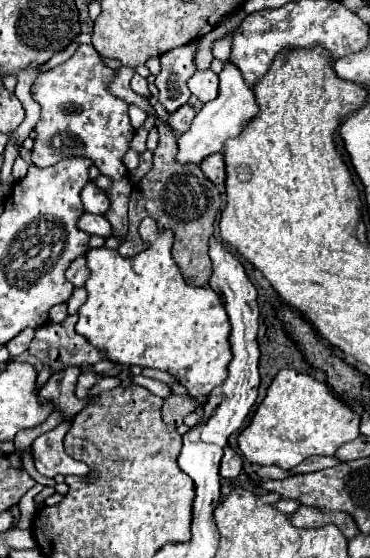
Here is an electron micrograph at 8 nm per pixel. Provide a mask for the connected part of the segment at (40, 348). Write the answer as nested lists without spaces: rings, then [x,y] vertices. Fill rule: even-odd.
[[[68,315],[62,323],[56,323],[56,325],[42,325],[40,329],[36,329],[36,335],[30,343],[30,355],[38,357],[44,365],[50,365],[54,371],[60,371],[64,367],[70,367],[70,365],[94,365],[98,361],[104,361],[106,359],[106,353],[96,349],[86,337],[78,335],[76,329],[76,315]]]

